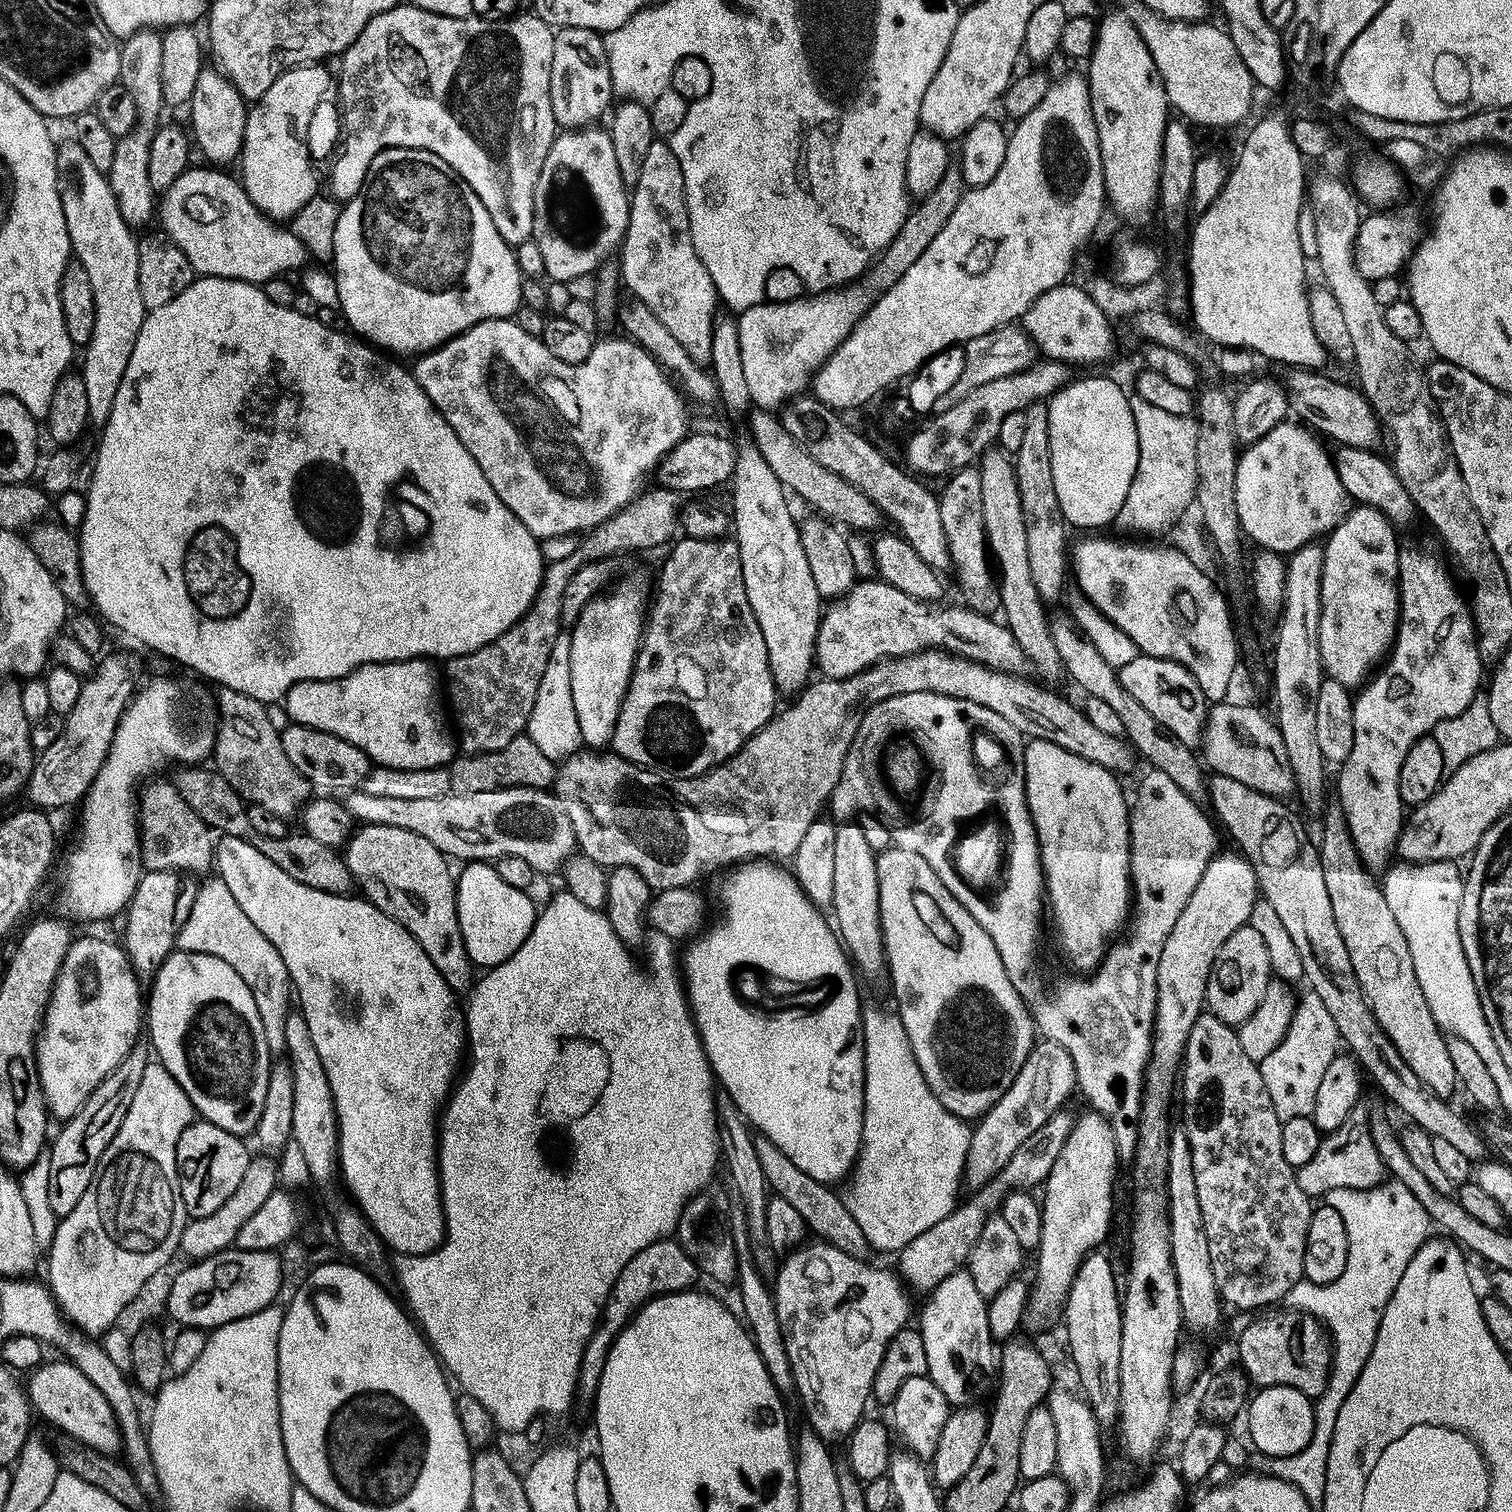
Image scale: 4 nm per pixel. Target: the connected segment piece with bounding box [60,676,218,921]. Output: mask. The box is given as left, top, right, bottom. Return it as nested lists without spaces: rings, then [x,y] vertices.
[[[160,676],[143,688],[144,685],[133,695],[124,713],[120,715],[108,756],[102,762],[94,782],[88,787],[88,795],[82,801],[84,809],[80,812],[80,841],[64,860],[64,881],[60,884],[60,908],[69,921],[104,920],[115,912],[123,913],[132,901],[142,875],[138,800],[134,795],[141,781],[156,774],[151,772],[156,772],[167,764],[203,765],[207,761],[204,759],[207,756],[209,759],[216,750],[218,708],[214,703],[213,693],[211,696],[204,688],[187,688],[182,681],[171,680],[168,676]]]

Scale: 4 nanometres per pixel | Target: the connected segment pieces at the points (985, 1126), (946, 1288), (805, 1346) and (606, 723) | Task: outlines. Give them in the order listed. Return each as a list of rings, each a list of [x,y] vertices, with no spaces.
[[[1052,1040],[1037,1043],[1010,1090],[1006,1090],[1000,1101],[972,1128],[963,1183],[967,1187],[969,1184],[972,1190],[989,1184],[1008,1165],[1014,1150],[1018,1150],[1018,1146],[1022,1146],[1022,1142],[1026,1142],[1026,1138],[1030,1138],[1030,1134],[1034,1134],[1034,1130],[1038,1130],[1055,1112],[1061,1111],[1077,1088],[1076,1067],[1070,1054]]]
[[[961,1270],[950,1274],[944,1281],[939,1284],[936,1288],[933,1288],[930,1295],[927,1297],[928,1300],[924,1304],[924,1309],[920,1312],[920,1321],[918,1321],[918,1327],[920,1333],[922,1334],[922,1343],[926,1345],[926,1362],[928,1363],[928,1374],[927,1377],[930,1380],[933,1380],[938,1386],[938,1390],[942,1390],[942,1394],[947,1398],[949,1405],[952,1406],[968,1406],[973,1403],[972,1400],[975,1396],[980,1396],[988,1388],[988,1383],[993,1383],[994,1373],[998,1368],[998,1356],[994,1351],[992,1352],[992,1347],[994,1347],[994,1341],[992,1334],[990,1332],[990,1322],[987,1321],[988,1314],[988,1304],[986,1303],[986,1298],[982,1294],[978,1294],[978,1286],[974,1286],[974,1278],[966,1270]]]
[[[822,1242],[809,1243],[806,1254],[804,1246],[798,1247],[784,1261],[774,1281],[774,1299],[792,1376],[796,1380],[795,1391],[800,1392],[800,1400],[808,1411],[807,1423],[819,1436],[847,1437],[865,1415],[864,1403],[872,1396],[872,1383],[888,1343],[909,1323],[909,1293],[897,1275],[879,1272],[871,1268],[871,1263],[855,1260],[834,1246],[828,1244],[828,1256],[822,1256]]]
[[[608,590],[591,600],[571,625],[570,694],[574,694],[581,741],[589,749],[604,750],[612,743],[645,623],[646,594],[614,594]]]

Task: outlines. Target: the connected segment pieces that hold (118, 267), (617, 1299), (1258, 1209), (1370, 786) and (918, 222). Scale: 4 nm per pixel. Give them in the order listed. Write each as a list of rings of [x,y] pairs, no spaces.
[[[68,138],[56,149],[56,165],[58,166],[58,190],[62,198],[62,214],[66,214],[66,230],[70,234],[72,255],[86,270],[90,278],[90,290],[94,290],[94,334],[90,342],[83,345],[84,368],[79,369],[81,378],[86,382],[86,406],[88,407],[88,423],[96,430],[103,429],[110,418],[110,410],[114,410],[114,394],[118,394],[118,386],[122,386],[122,374],[126,374],[126,362],[130,362],[130,354],[134,351],[134,342],[138,338],[138,330],[142,330],[142,322],[146,309],[142,302],[142,290],[138,290],[138,250],[140,245],[133,229],[128,227],[122,218],[122,210],[118,210],[118,202],[114,198],[114,190],[108,184],[108,177],[103,172],[94,170],[90,158],[82,151],[76,141]]]
[[[665,1238],[646,1246],[646,1250],[638,1250],[626,1266],[622,1266],[622,1274],[614,1282],[610,1290],[608,1299],[604,1302],[602,1315],[592,1332],[592,1337],[588,1339],[588,1345],[584,1348],[582,1362],[580,1363],[580,1382],[578,1385],[578,1396],[582,1401],[595,1401],[596,1388],[600,1385],[602,1370],[608,1361],[608,1352],[612,1349],[612,1344],[616,1337],[628,1327],[630,1321],[639,1313],[640,1309],[650,1300],[657,1296],[666,1296],[669,1292],[683,1292],[691,1289],[692,1284],[698,1277],[696,1264],[682,1250],[679,1240],[675,1238]]]
[[[1201,1012],[1194,1022],[1188,1045],[1184,1047],[1182,1061],[1182,1084],[1184,1080],[1184,1121],[1182,1127],[1190,1142],[1190,1154],[1194,1162],[1194,1186],[1198,1190],[1198,1206],[1202,1206],[1202,1222],[1206,1230],[1206,1246],[1210,1246],[1210,1270],[1214,1270],[1216,1290],[1225,1305],[1241,1308],[1248,1312],[1251,1308],[1264,1310],[1269,1306],[1276,1306],[1283,1301],[1285,1294],[1295,1284],[1304,1279],[1304,1255],[1306,1254],[1306,1234],[1310,1230],[1310,1218],[1314,1207],[1313,1201],[1304,1193],[1302,1186],[1298,1186],[1296,1169],[1286,1162],[1282,1154],[1282,1122],[1274,1110],[1274,1102],[1270,1102],[1270,1093],[1266,1091],[1266,1082],[1262,1082],[1260,1065],[1246,1055],[1242,1050],[1237,1029],[1231,1024],[1222,1022],[1213,1012]]]
[[[1405,547],[1400,553],[1398,587],[1400,621],[1396,624],[1396,637],[1382,667],[1355,693],[1352,702],[1354,750],[1350,750],[1350,758],[1339,765],[1340,781],[1336,784],[1340,791],[1338,803],[1344,811],[1350,838],[1358,850],[1361,862],[1369,870],[1389,867],[1400,831],[1404,829],[1406,805],[1400,799],[1398,774],[1402,770],[1402,762],[1406,762],[1406,754],[1410,754],[1410,746],[1429,735],[1438,722],[1454,718],[1454,714],[1462,714],[1462,710],[1466,710],[1466,706],[1470,706],[1472,699],[1481,691],[1482,661],[1476,639],[1476,621],[1472,619],[1469,601],[1466,596],[1464,600],[1463,594],[1456,589],[1443,562],[1428,552]]]
[[[949,166],[942,182],[938,182],[932,193],[917,203],[920,204],[917,208],[915,205],[909,211],[902,222],[902,230],[898,230],[890,246],[886,246],[886,250],[869,267],[866,280],[876,287],[875,290],[865,282],[853,282],[797,300],[755,304],[750,306],[750,310],[739,313],[736,325],[738,346],[742,348],[742,371],[752,404],[757,409],[779,409],[811,385],[817,370],[828,361],[832,351],[851,334],[858,321],[876,303],[877,290],[886,290],[898,282],[898,278],[902,278],[902,274],[906,274],[906,270],[922,258],[922,250],[938,238],[938,230],[946,226],[950,214],[954,214],[954,206],[958,206],[965,191],[964,175],[959,167]]]

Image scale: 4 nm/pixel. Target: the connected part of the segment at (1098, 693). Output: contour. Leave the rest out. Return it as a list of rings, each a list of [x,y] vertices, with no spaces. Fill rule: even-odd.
[[[1064,614],[1064,616],[1056,617],[1053,615],[1048,624],[1067,679],[1072,679],[1081,688],[1081,693],[1106,701],[1116,711],[1118,718],[1122,721],[1124,736],[1128,743],[1143,759],[1145,756],[1152,763],[1151,767],[1155,771],[1170,774],[1170,778],[1174,778],[1174,784],[1182,789],[1191,800],[1203,801],[1206,796],[1206,775],[1204,776],[1205,769],[1197,753],[1195,756],[1192,753],[1195,751],[1189,745],[1183,744],[1177,736],[1171,736],[1160,725],[1158,718],[1153,718],[1127,690],[1122,688],[1119,671],[1112,668],[1110,662],[1106,662],[1106,658],[1098,654],[1098,650],[1094,650],[1094,644],[1080,633],[1080,627],[1071,615]]]

